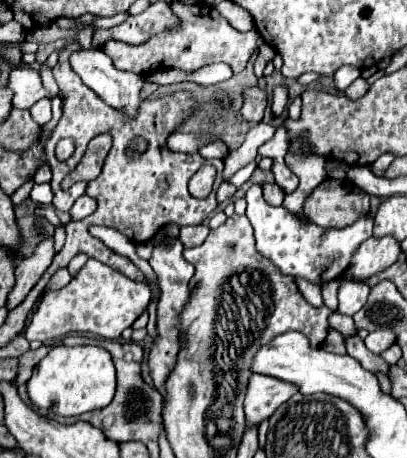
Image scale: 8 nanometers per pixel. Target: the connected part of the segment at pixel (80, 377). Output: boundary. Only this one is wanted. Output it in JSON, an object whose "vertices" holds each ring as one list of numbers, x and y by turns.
{"vertices":[[51,346,49,354,39,362,39,368,27,382,29,400,43,410,59,416,79,416,103,408,113,400,115,366,111,354,99,346]]}

